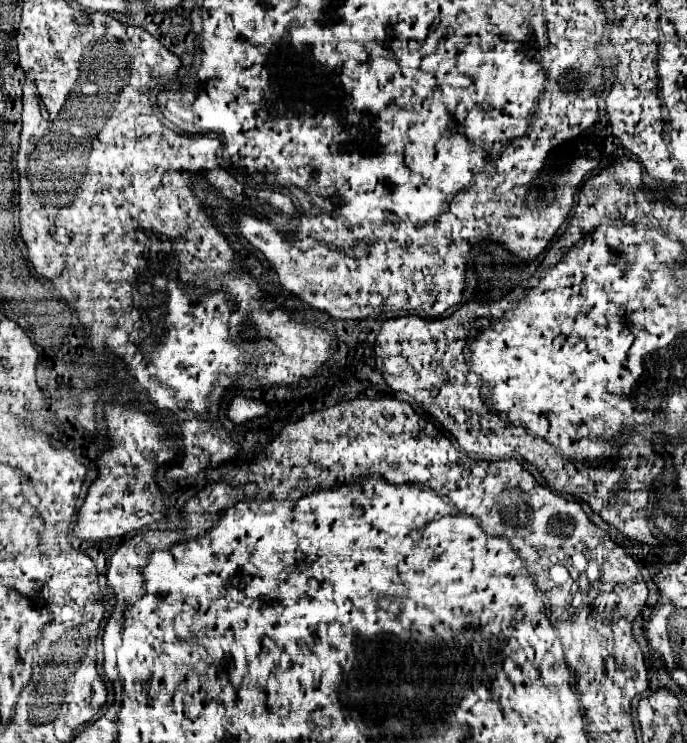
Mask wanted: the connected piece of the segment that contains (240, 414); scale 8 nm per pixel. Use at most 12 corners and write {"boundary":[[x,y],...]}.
{"boundary":[[235,396],[229,418],[237,424],[263,416],[263,400]]}

